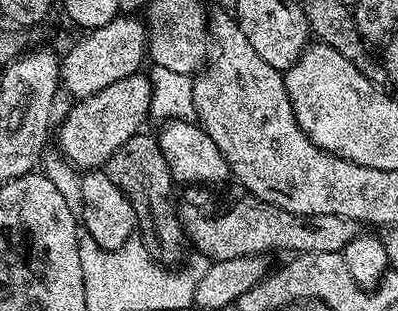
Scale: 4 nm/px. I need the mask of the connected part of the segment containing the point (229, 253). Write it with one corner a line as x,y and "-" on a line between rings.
208,191
190,192
193,193
179,204
181,226
188,243
192,247
194,244
197,247
194,249
200,255
209,257
210,261
267,254
269,250
284,254
342,253
347,244
363,232
361,221
355,218
339,218
339,214
291,214
291,210
271,206
248,194
241,194
238,200
231,201
222,216
213,216
217,212
217,204
205,193

